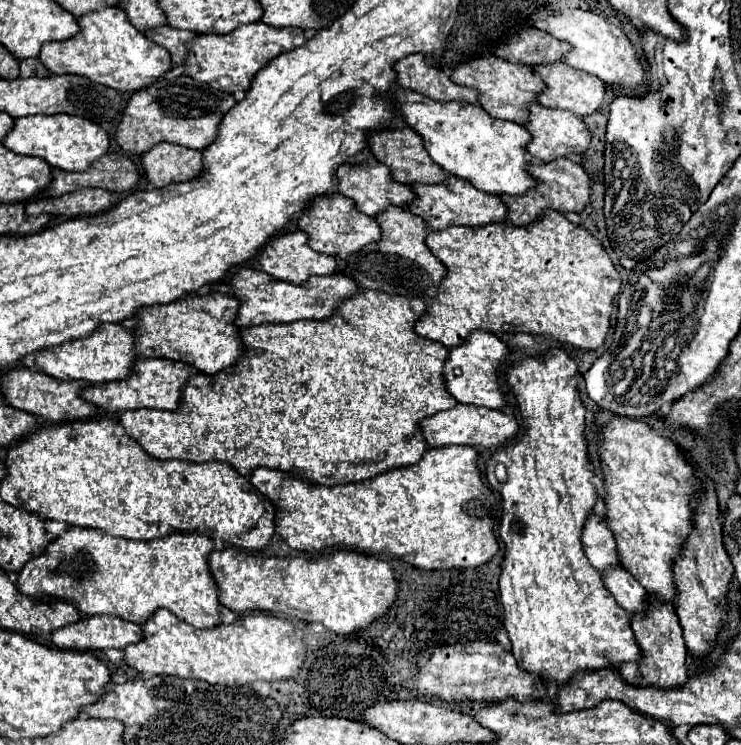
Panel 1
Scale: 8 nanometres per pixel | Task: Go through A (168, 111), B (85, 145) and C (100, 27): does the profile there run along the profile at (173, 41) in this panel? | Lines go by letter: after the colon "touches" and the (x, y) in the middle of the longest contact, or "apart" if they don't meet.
A: apart
B: apart
C: touches (157, 43)

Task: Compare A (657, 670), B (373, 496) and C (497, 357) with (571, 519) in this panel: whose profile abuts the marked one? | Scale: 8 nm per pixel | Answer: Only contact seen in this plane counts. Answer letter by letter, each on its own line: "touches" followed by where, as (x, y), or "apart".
A: touches (637, 643)
B: touches (487, 483)
C: touches (502, 375)

